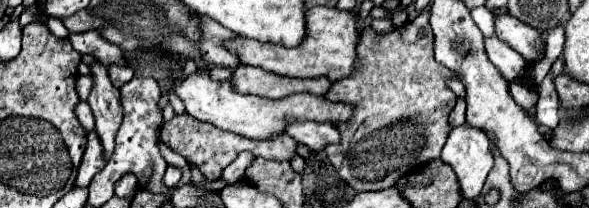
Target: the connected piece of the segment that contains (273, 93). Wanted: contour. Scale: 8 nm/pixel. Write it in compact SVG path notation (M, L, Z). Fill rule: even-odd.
M250 65L236 67L230 77L230 83L236 93L260 95L268 99L282 99L294 93L304 93L304 91L312 95L326 95L326 91L332 85L326 77L292 79L292 77L276 75L276 73L264 71L260 67L250 67Z

